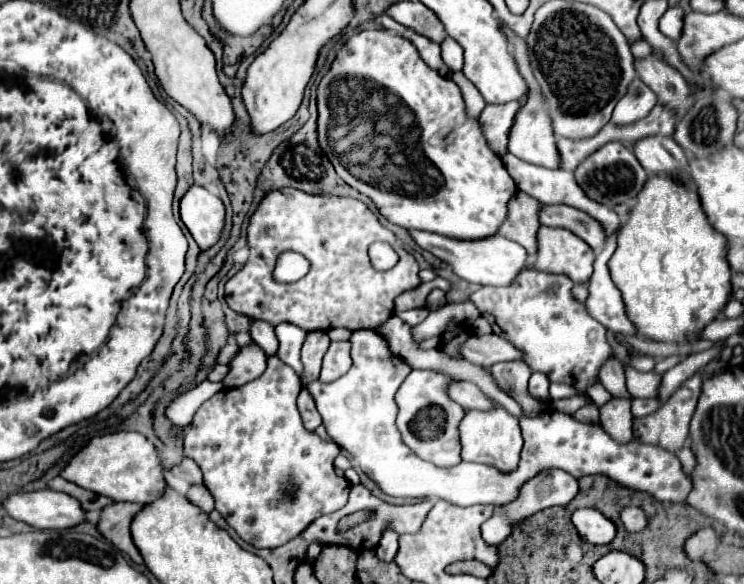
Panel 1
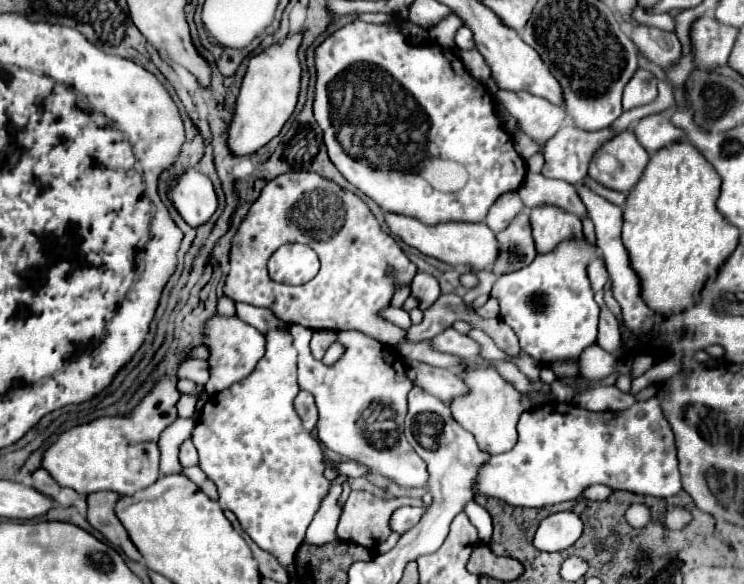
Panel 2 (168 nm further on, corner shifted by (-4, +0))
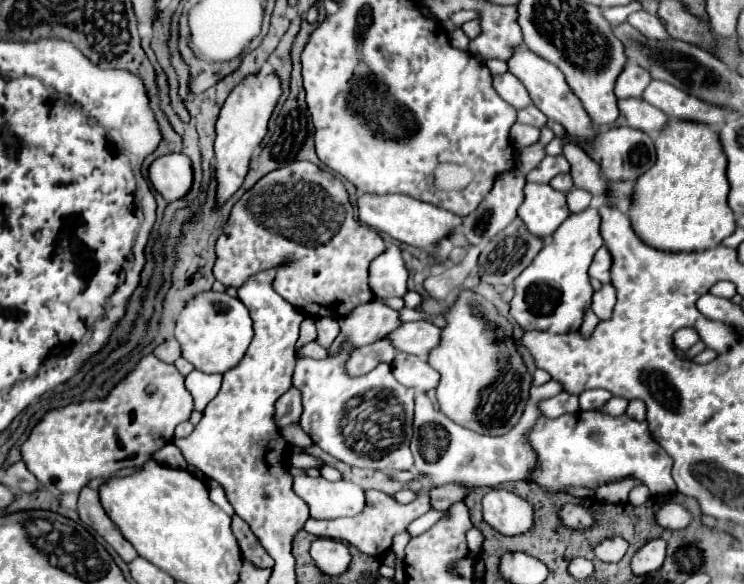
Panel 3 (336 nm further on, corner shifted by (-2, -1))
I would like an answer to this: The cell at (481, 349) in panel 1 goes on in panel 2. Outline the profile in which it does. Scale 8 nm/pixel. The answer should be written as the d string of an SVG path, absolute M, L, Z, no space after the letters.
M452 327L442 331L438 337L434 337L432 343L436 349L440 349L444 353L452 353L452 355L458 355L464 359L480 355L480 345L474 339L470 339L468 335L460 335Z

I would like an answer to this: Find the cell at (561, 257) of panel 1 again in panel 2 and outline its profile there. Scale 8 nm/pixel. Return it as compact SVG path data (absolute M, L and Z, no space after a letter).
M540 205L540 209L530 211L532 237L536 243L536 251L550 253L562 241L582 239L582 221L570 217L570 213L562 213L562 209L554 209L548 205Z

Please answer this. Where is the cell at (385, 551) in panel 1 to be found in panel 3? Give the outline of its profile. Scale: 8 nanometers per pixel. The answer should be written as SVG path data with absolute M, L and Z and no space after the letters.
M450 482L450 484L444 484L440 488L432 488L432 508L434 510L446 510L450 508L452 504L464 500L468 496L468 488L464 486L458 486L456 482Z

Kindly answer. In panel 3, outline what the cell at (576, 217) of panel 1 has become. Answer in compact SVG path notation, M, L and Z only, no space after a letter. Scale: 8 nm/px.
M558 174L558 176L554 176L554 178L550 180L550 186L566 194L566 192L572 188L572 178L570 178L570 174Z

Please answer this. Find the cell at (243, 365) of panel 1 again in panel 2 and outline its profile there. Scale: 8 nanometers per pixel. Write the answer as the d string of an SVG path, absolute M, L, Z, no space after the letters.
M220 315L212 317L206 323L204 333L206 333L206 345L210 347L210 369L212 369L210 381L206 383L208 395L220 393L226 387L246 379L256 369L258 361L264 357L264 351L266 351L264 335L258 333L254 327L242 323L236 315L234 317L220 317Z

